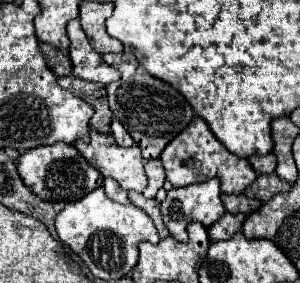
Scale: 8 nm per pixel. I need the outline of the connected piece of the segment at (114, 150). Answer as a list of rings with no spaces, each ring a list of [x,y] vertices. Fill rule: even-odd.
[[[91,130],[89,142],[77,140],[75,148],[103,176],[115,178],[123,190],[127,190],[127,192],[145,190],[147,176],[143,170],[141,148],[137,144],[131,148],[123,148],[113,140],[111,134],[101,134],[97,130]]]

